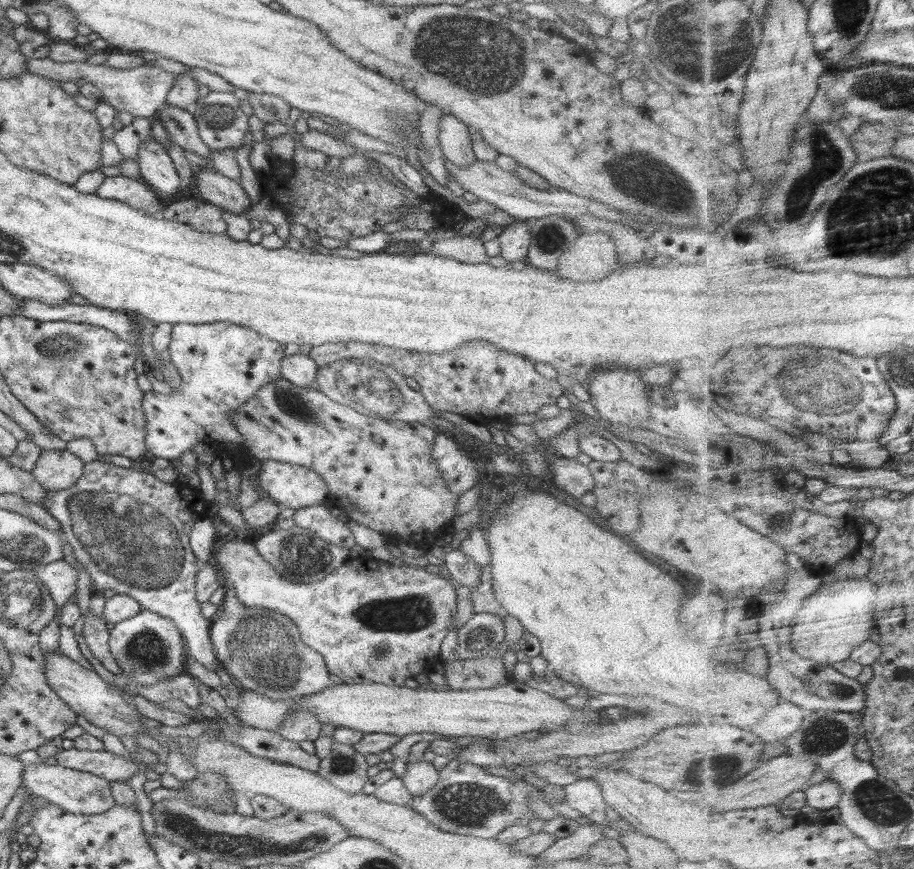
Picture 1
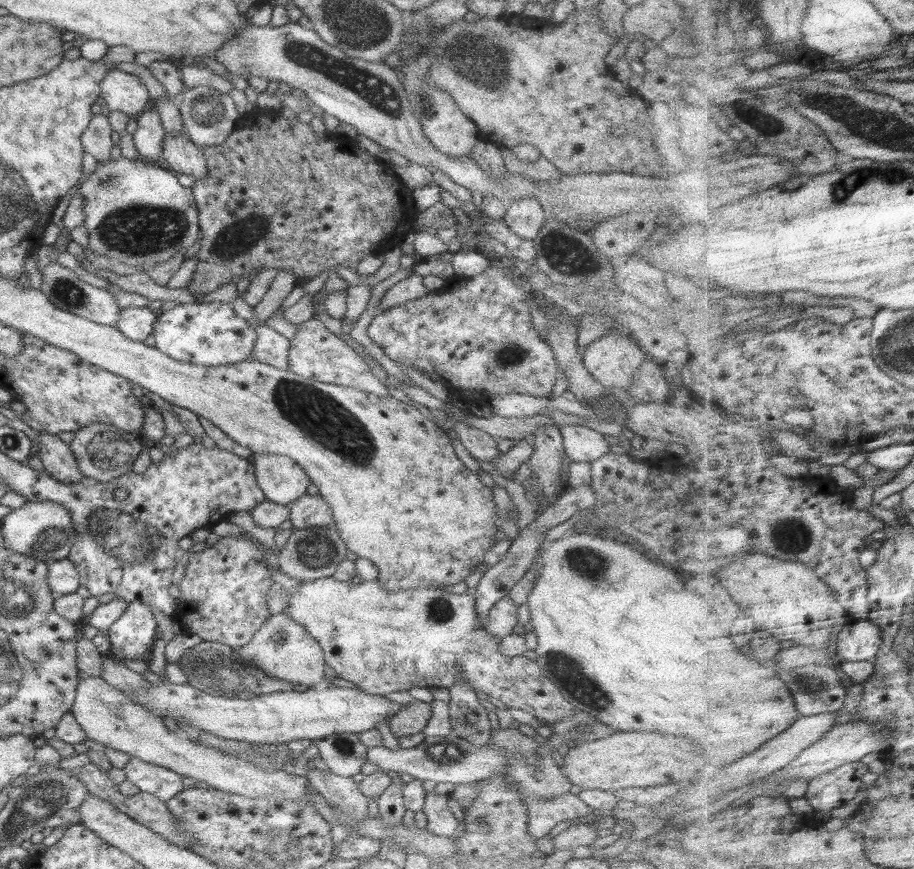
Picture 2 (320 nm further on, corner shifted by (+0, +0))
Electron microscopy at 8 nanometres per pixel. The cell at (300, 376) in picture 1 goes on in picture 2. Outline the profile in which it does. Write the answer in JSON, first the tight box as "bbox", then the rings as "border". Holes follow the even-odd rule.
{"bbox":[248,324,289,370],"border":[[[265,324],[254,326],[257,337],[248,361],[264,362],[273,367],[289,370],[289,340]]]}

